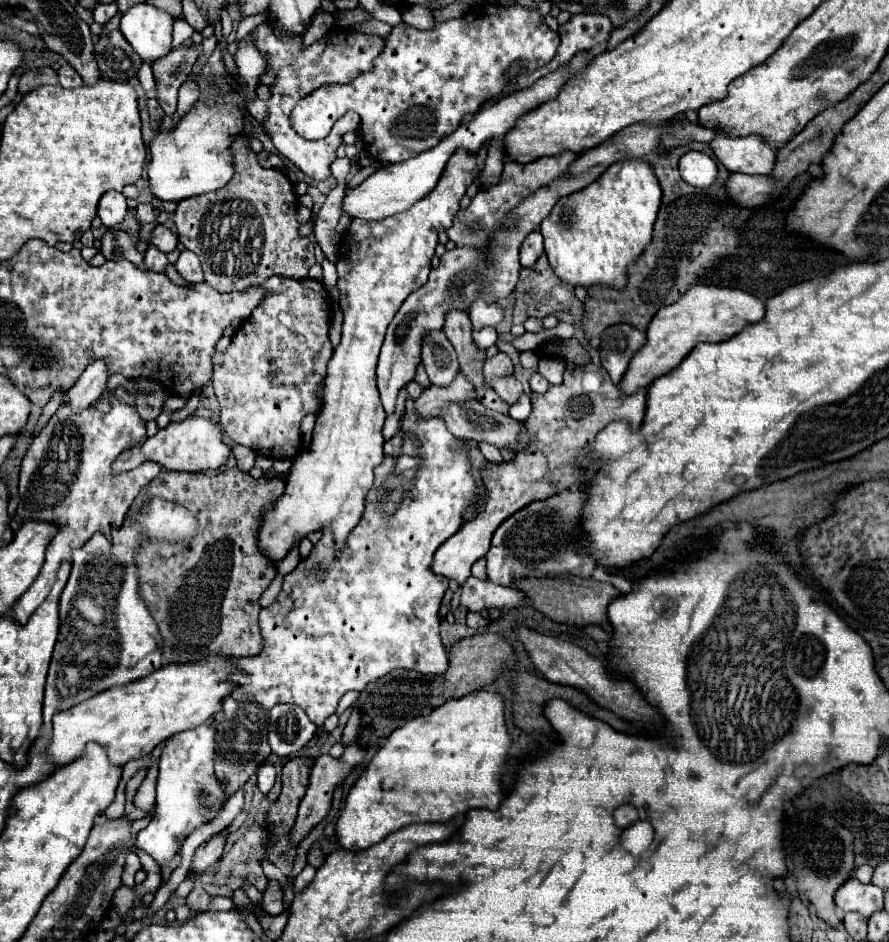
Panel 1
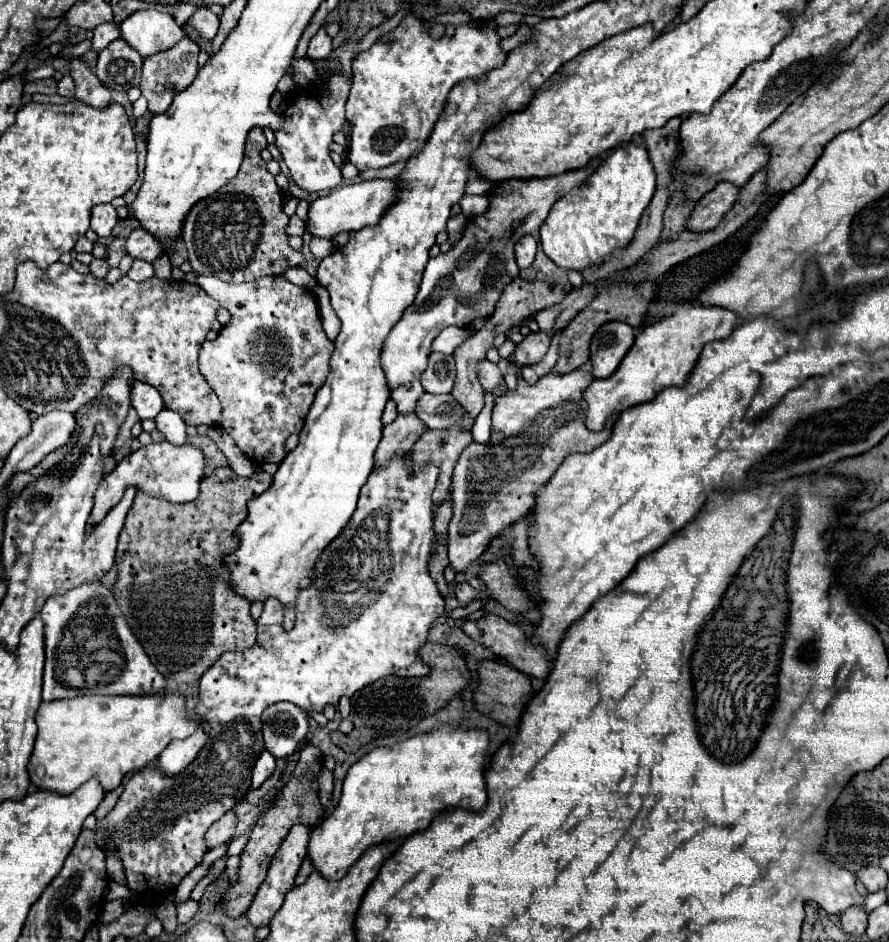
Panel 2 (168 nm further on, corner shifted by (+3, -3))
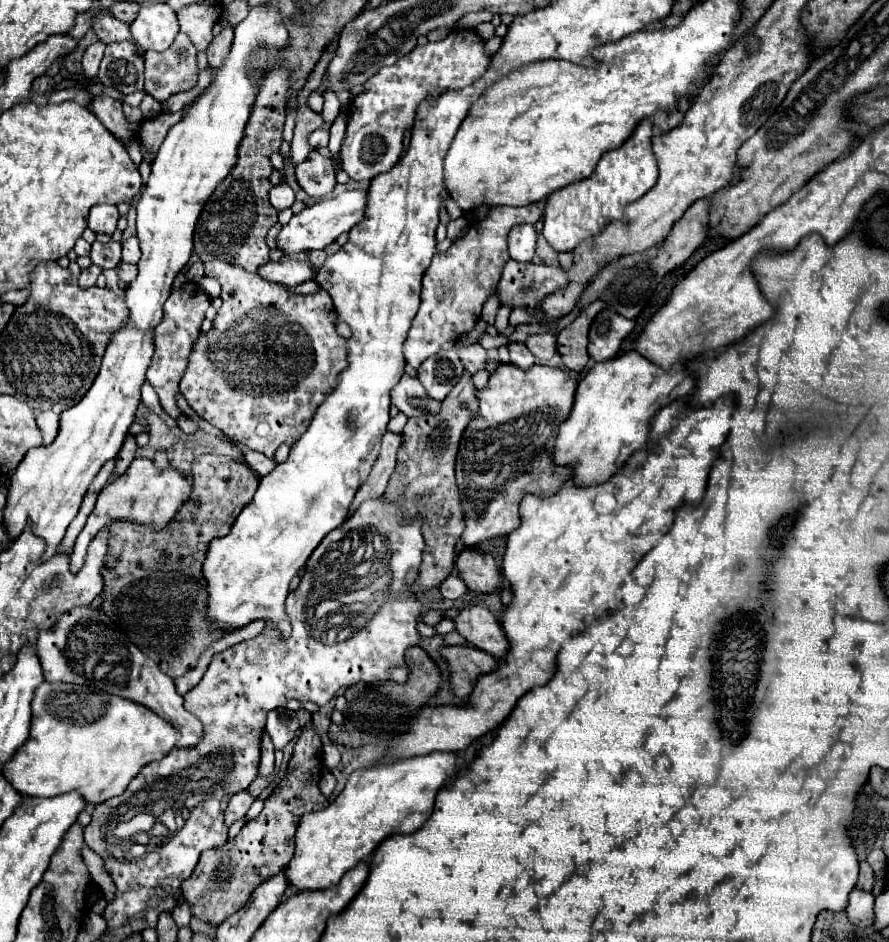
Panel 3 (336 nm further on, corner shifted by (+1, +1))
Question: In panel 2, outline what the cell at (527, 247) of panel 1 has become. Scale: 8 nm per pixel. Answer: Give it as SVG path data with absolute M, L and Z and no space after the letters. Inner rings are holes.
M526 234L516 242L514 254L516 254L516 262L520 268L528 268L534 262L536 246L538 246L538 242L536 242L536 236L532 236L532 234Z

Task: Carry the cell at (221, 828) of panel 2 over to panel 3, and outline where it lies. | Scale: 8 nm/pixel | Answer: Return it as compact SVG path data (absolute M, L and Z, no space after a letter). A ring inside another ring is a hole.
M246 790L234 794L234 796L230 798L230 802L228 802L226 812L224 812L224 824L226 824L226 826L232 826L236 820L240 820L240 818L248 812L248 808L250 808L252 802L254 802L254 798L252 798Z

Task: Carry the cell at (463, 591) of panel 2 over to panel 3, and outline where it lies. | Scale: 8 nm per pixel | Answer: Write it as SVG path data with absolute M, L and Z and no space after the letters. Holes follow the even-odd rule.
M448 576L442 584L440 584L440 592L444 598L450 598L450 600L456 600L456 598L462 598L466 594L466 584L458 578L458 576Z

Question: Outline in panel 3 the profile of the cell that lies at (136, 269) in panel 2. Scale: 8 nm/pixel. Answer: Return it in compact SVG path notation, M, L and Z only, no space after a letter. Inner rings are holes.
M122 262L122 264L120 264L120 270L118 270L118 276L120 276L120 280L124 280L126 284L130 284L130 282L138 276L138 266L136 266L136 264L126 264L126 262Z

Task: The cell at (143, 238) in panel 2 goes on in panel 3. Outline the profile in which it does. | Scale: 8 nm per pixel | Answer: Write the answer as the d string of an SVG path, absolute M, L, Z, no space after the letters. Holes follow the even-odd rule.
M130 236L128 240L122 242L122 262L136 264L140 260L140 256L142 256L142 252L140 252L138 236Z

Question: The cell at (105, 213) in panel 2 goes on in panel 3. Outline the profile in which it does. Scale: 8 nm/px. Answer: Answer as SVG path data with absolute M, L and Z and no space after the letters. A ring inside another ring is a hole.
M98 204L90 208L90 218L88 218L88 228L104 234L112 234L116 230L116 222L118 222L118 210L112 204Z

